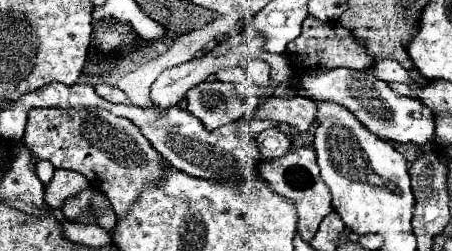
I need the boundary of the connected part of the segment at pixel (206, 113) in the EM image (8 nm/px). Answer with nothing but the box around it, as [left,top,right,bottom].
[187,83,243,131]

